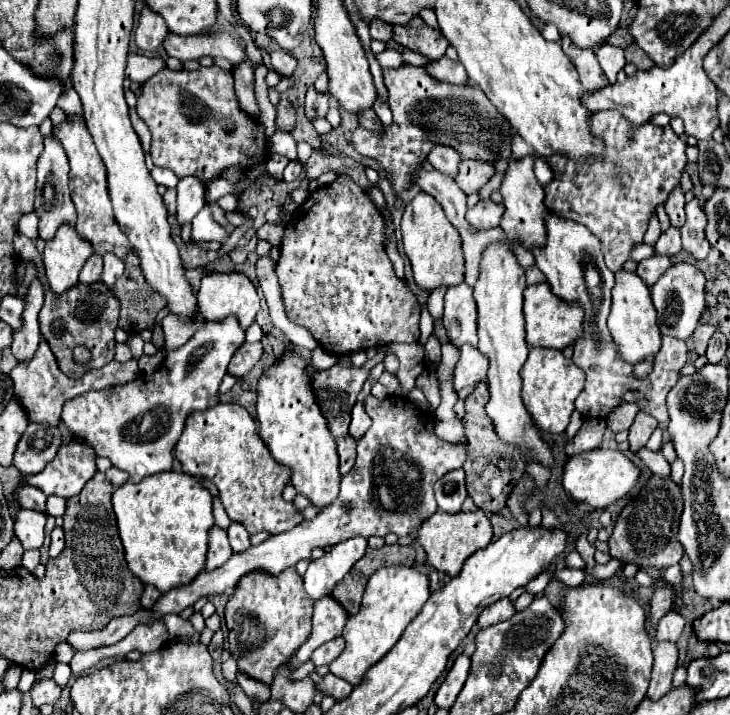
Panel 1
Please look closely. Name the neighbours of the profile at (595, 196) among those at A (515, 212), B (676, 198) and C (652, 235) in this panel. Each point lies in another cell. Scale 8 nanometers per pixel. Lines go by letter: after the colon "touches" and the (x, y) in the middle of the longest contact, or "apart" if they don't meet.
A: touches (544, 197)
B: touches (669, 192)
C: touches (647, 226)

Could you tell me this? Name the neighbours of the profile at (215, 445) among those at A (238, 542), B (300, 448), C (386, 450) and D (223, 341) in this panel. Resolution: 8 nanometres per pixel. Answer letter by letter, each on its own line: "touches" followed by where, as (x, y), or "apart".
A: touches (243, 525)
B: touches (270, 453)
C: touches (288, 529)
D: touches (183, 430)

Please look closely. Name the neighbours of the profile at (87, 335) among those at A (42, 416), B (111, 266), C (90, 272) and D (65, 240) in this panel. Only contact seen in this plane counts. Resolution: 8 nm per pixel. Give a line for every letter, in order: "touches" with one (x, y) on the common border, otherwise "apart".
A: touches (59, 365)
B: touches (105, 283)
C: touches (89, 283)
D: touches (61, 292)

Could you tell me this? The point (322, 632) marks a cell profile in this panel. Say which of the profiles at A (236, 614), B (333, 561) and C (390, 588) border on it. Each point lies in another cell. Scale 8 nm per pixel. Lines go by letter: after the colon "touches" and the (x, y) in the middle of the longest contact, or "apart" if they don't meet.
A: touches (307, 636)
B: touches (323, 597)
C: touches (344, 625)

